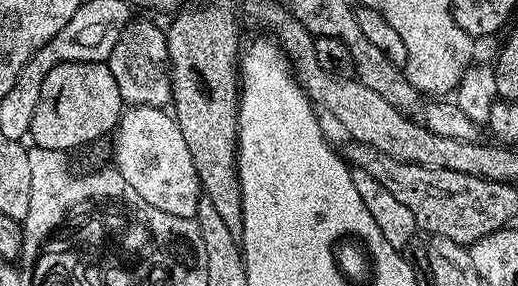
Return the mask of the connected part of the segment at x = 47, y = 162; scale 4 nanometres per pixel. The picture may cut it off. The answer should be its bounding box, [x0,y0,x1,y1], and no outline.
[19,146,149,266]

